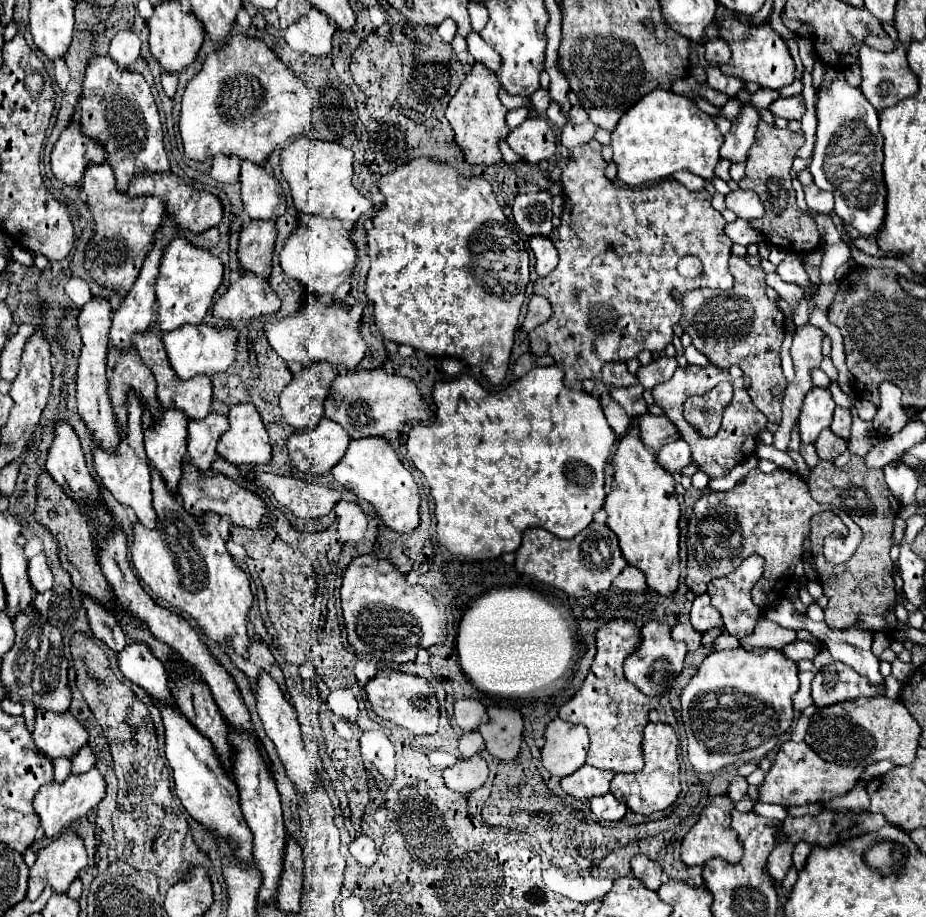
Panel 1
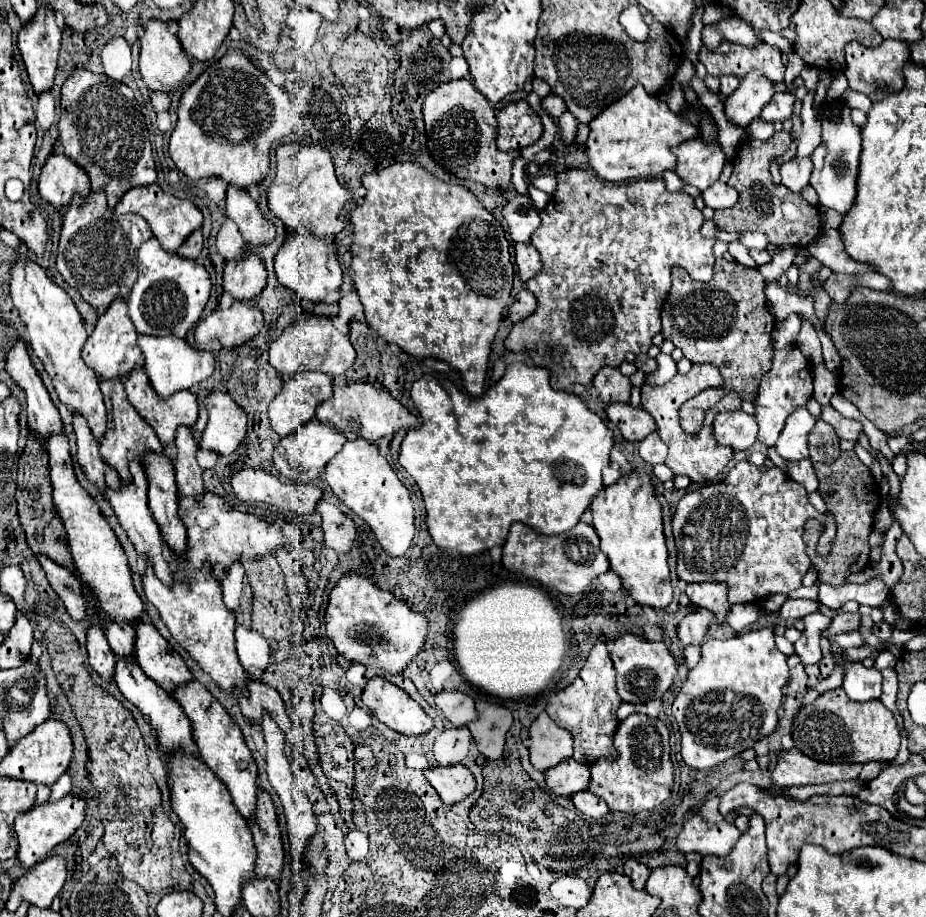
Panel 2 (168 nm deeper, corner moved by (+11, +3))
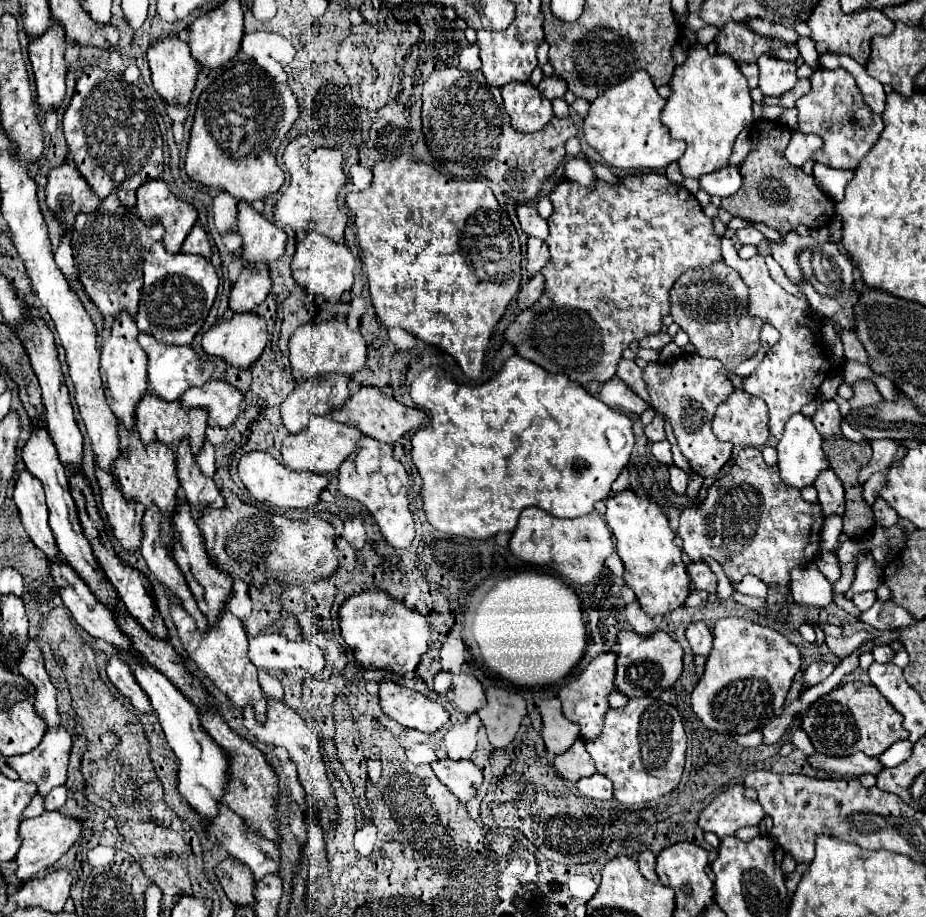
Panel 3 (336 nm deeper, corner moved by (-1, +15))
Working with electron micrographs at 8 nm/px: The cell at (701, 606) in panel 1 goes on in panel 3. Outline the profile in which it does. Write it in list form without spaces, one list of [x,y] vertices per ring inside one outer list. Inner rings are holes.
[[[693,622],[687,630],[685,630],[685,636],[691,644],[691,650],[693,654],[701,654],[701,656],[707,656],[711,652],[711,642],[713,642],[713,636],[711,636],[711,630],[705,622]]]

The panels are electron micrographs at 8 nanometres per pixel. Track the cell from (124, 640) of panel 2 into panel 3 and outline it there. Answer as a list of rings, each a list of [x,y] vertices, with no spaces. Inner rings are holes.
[[[33,424],[31,426],[31,436],[27,438],[25,446],[23,446],[23,462],[25,462],[25,468],[43,482],[43,488],[45,488],[45,496],[47,496],[47,506],[49,506],[49,526],[55,534],[55,540],[57,540],[57,548],[59,552],[65,556],[65,560],[77,570],[77,574],[89,584],[89,588],[93,590],[93,594],[111,610],[115,610],[121,600],[115,592],[115,588],[111,588],[107,576],[103,576],[93,552],[91,552],[91,546],[87,544],[85,540],[85,534],[81,530],[81,524],[77,522],[77,508],[75,508],[75,502],[71,498],[71,492],[69,492],[69,480],[67,480],[67,468],[61,464],[59,456],[57,456],[57,448],[47,432],[47,426],[45,424]]]

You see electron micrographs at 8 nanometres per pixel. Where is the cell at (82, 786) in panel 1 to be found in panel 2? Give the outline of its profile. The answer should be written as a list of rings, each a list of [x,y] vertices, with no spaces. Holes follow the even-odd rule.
[[[73,792],[65,794],[61,800],[47,800],[43,804],[33,804],[29,810],[21,812],[21,816],[17,816],[15,820],[15,832],[17,832],[17,840],[19,840],[19,860],[21,866],[31,868],[37,862],[41,862],[53,846],[61,844],[63,840],[67,840],[83,822],[85,818],[85,798],[77,796]]]

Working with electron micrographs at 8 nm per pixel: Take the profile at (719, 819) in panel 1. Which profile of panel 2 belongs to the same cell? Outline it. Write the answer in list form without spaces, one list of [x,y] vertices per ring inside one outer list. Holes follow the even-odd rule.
[[[715,796],[681,828],[677,848],[683,854],[699,852],[701,856],[725,856],[733,850],[737,840],[737,826],[721,816],[719,798]]]

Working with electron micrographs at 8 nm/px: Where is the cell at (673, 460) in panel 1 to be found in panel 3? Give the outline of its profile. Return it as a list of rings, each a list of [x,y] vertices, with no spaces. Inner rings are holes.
[[[655,414],[655,418],[651,420],[651,424],[645,426],[645,436],[647,436],[651,442],[665,440],[665,420],[663,420],[661,414]]]

